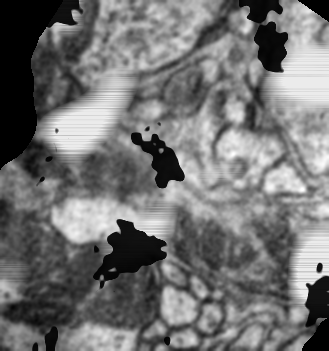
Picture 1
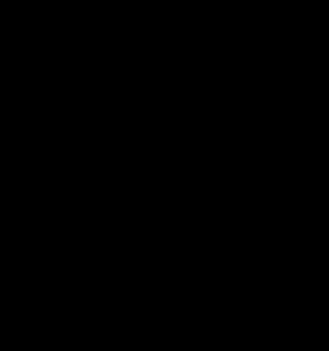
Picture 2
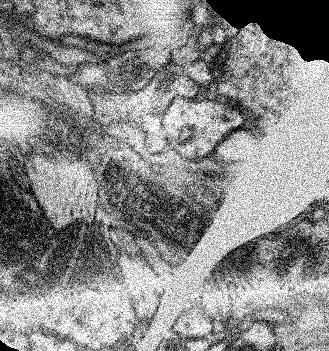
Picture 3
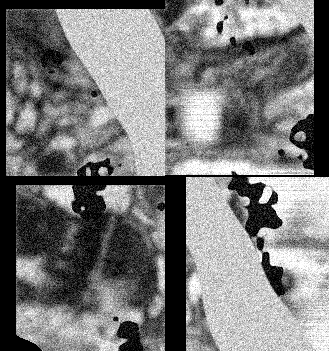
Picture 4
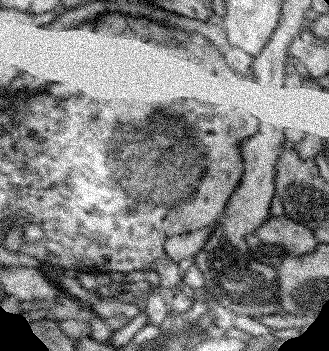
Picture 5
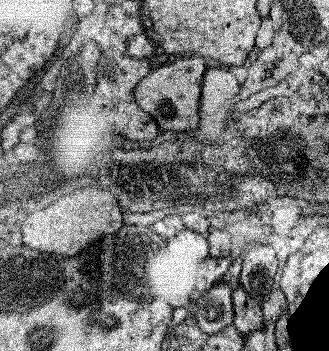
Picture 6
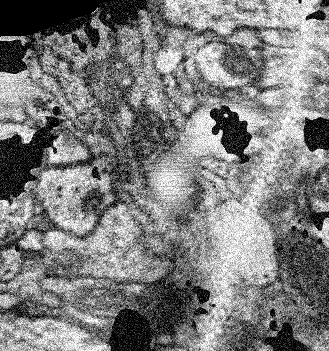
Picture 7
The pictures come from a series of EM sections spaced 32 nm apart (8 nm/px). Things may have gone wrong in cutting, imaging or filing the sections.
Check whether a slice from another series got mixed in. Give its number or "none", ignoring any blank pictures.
5

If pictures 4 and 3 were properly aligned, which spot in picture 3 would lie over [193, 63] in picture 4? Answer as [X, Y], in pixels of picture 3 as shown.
[21, 43]

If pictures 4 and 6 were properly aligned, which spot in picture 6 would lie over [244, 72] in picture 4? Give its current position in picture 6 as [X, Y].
[38, 114]

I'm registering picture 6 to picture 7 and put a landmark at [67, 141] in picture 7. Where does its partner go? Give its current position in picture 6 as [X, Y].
[225, 92]

